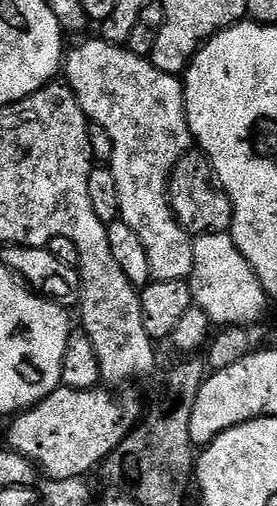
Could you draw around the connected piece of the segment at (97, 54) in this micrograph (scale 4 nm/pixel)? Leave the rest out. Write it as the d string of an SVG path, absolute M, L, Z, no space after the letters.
M102 37L95 38L78 44L73 51L71 48L65 54L63 78L89 120L102 125L102 129L110 133L110 141L114 145L110 170L114 173L114 185L118 185L120 219L130 225L134 233L138 233L138 241L142 241L142 246L146 248L146 257L150 257L153 280L187 280L194 265L194 239L180 226L172 212L172 205L168 202L168 182L172 179L172 171L180 158L194 147L192 130L186 117L184 84L177 76L159 71L147 58L136 56L127 46L107 43Z

